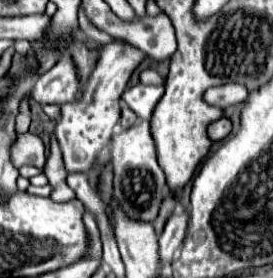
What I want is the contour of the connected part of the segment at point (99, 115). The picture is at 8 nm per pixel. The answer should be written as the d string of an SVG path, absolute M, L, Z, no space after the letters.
M120 40L106 44L102 48L100 60L94 66L94 72L88 78L88 84L84 84L84 92L74 102L68 102L62 106L60 124L56 124L54 134L60 142L60 148L64 154L64 164L66 164L68 172L90 170L94 166L96 158L102 154L102 150L108 148L114 128L120 120L120 96L126 90L130 74L144 58L146 58L144 52L136 50L130 44L124 44Z

